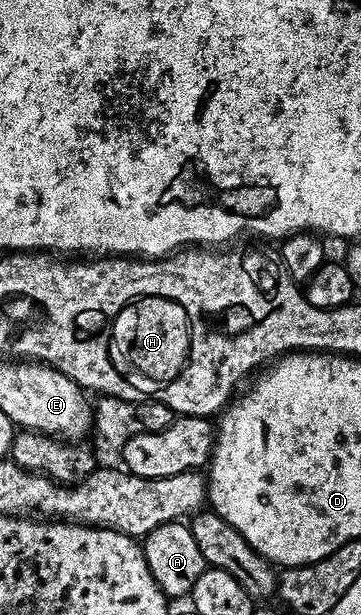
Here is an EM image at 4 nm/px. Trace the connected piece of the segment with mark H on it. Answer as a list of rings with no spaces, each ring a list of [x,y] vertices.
[[[148,296],[137,298],[125,306],[121,319],[111,324],[110,363],[115,374],[134,391],[150,397],[159,394],[161,389],[179,374],[190,355],[190,320],[184,307],[167,297]]]

